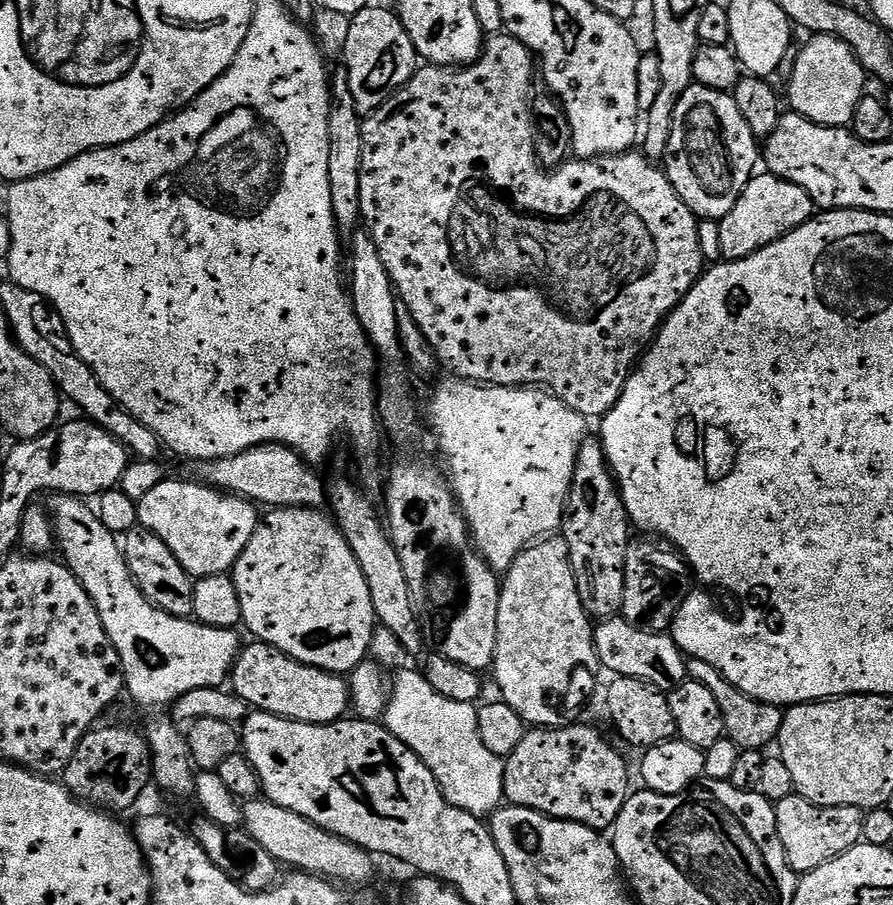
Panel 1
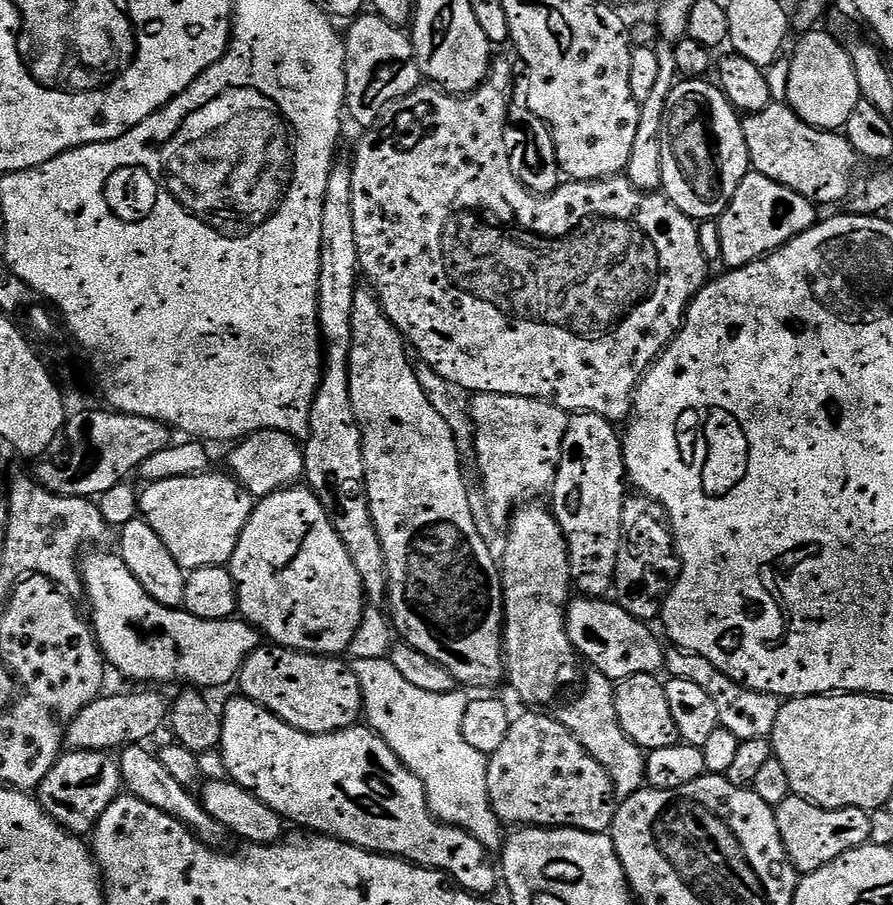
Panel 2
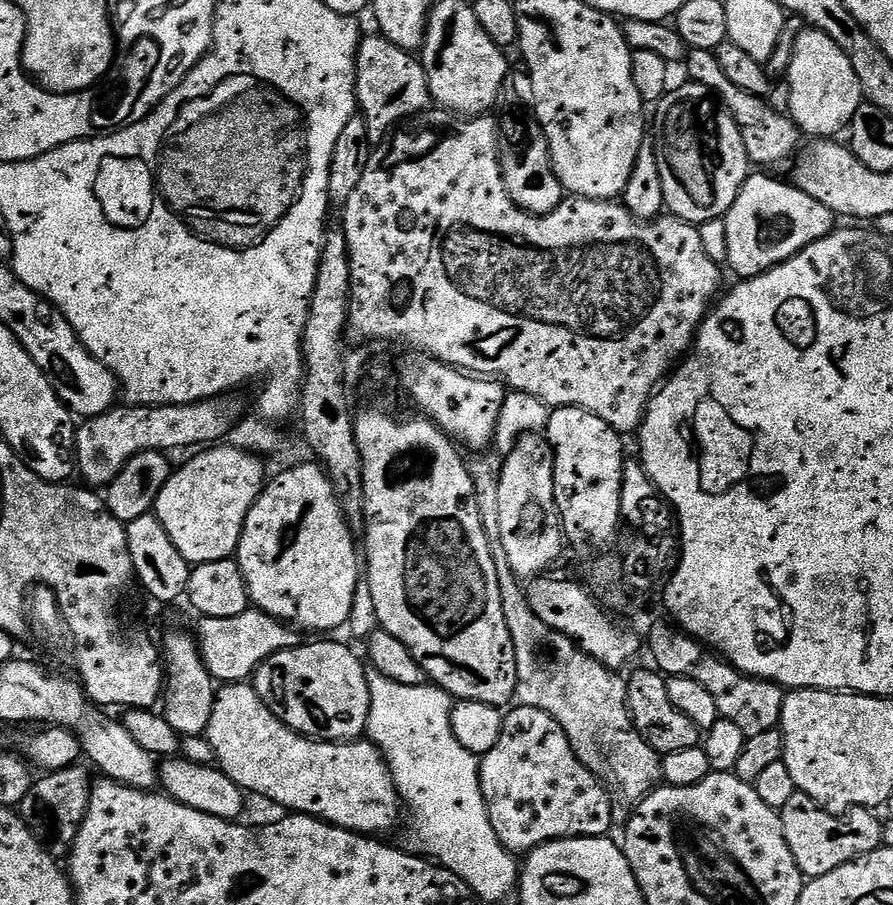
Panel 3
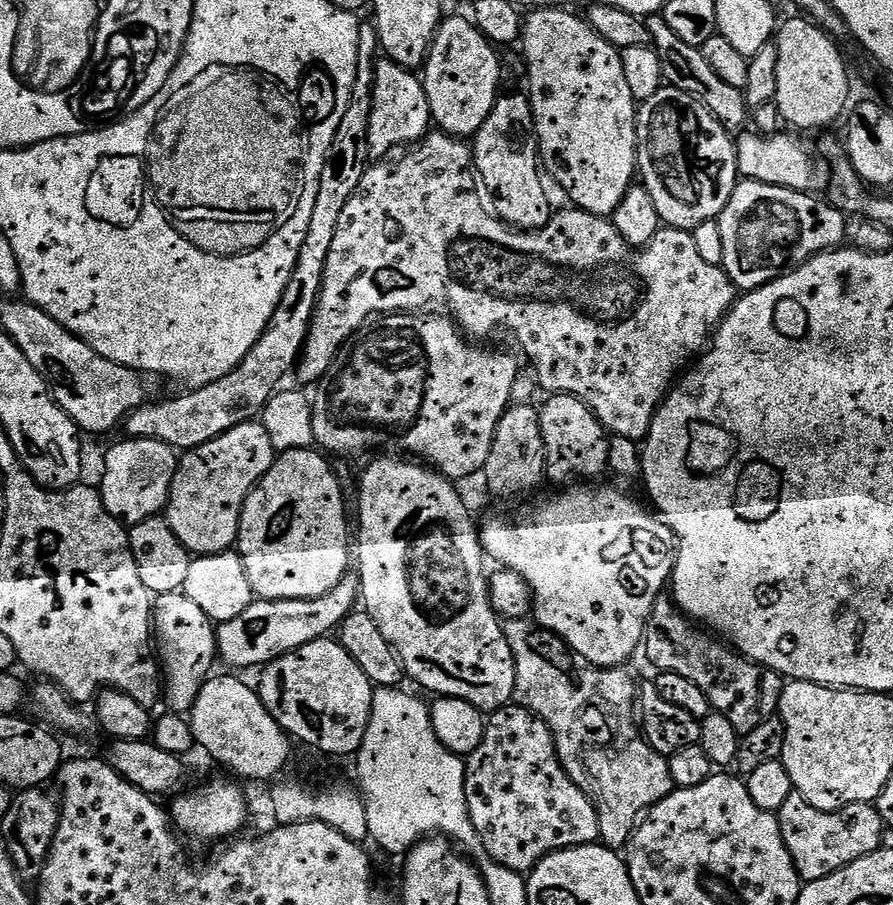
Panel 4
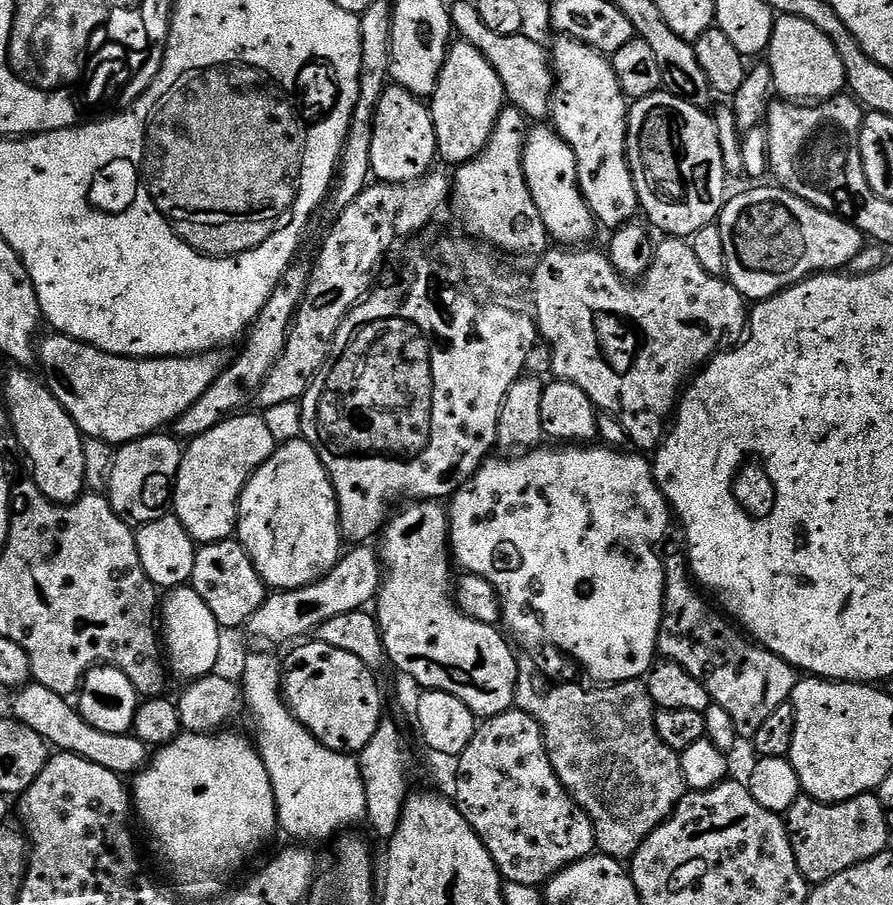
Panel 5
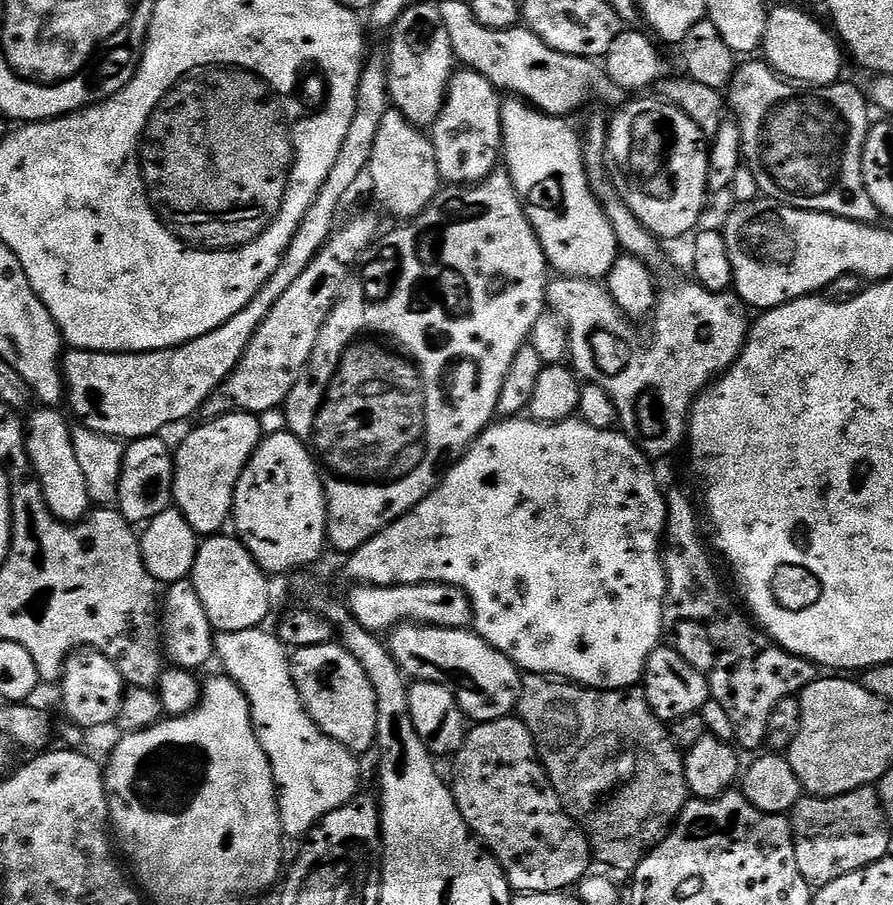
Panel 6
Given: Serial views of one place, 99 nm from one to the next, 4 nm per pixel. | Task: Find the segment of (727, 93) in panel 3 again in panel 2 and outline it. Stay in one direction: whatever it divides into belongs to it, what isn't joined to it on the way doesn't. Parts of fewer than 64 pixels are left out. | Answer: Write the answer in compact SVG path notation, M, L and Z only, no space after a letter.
M770 103L766 110L745 115L742 123L751 171L802 194L817 206L836 204L853 195L852 175L858 157L847 135L810 126L787 103Z

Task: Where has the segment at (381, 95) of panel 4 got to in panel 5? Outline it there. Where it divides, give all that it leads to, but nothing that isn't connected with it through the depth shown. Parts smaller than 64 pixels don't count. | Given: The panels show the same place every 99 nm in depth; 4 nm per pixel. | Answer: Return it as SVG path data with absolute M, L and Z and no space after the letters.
M385 88L376 107L376 120L372 124L372 176L382 184L415 184L433 171L435 164L432 163L437 163L437 160L436 131L429 105L405 88Z

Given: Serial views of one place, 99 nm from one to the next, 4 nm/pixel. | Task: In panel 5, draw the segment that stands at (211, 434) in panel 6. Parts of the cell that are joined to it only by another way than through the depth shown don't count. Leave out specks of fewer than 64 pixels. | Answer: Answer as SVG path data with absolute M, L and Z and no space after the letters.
M233 414L206 434L191 437L183 449L172 502L174 514L197 545L227 540L235 533L242 490L278 447L278 439L262 417L244 415Z

